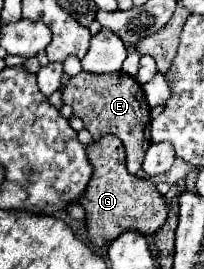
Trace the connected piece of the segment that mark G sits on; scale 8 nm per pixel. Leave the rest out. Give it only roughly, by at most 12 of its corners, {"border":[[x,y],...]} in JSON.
{"border":[[102,136],[80,204],[88,238],[156,234],[168,216],[152,180],[126,170],[124,146]]}

